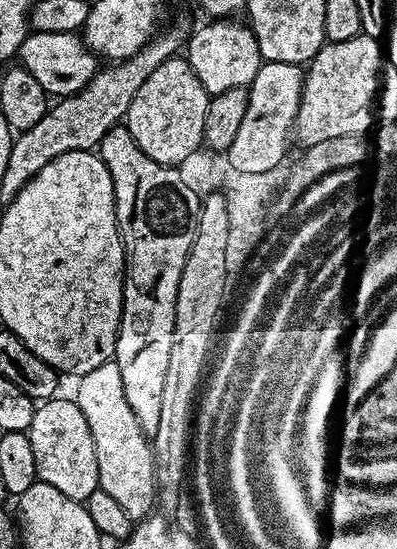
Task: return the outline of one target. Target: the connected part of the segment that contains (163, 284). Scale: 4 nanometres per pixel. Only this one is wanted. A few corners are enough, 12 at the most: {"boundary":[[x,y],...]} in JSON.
{"boundary":[[124,125],[100,144],[126,251],[112,362],[148,437],[199,195]]}

